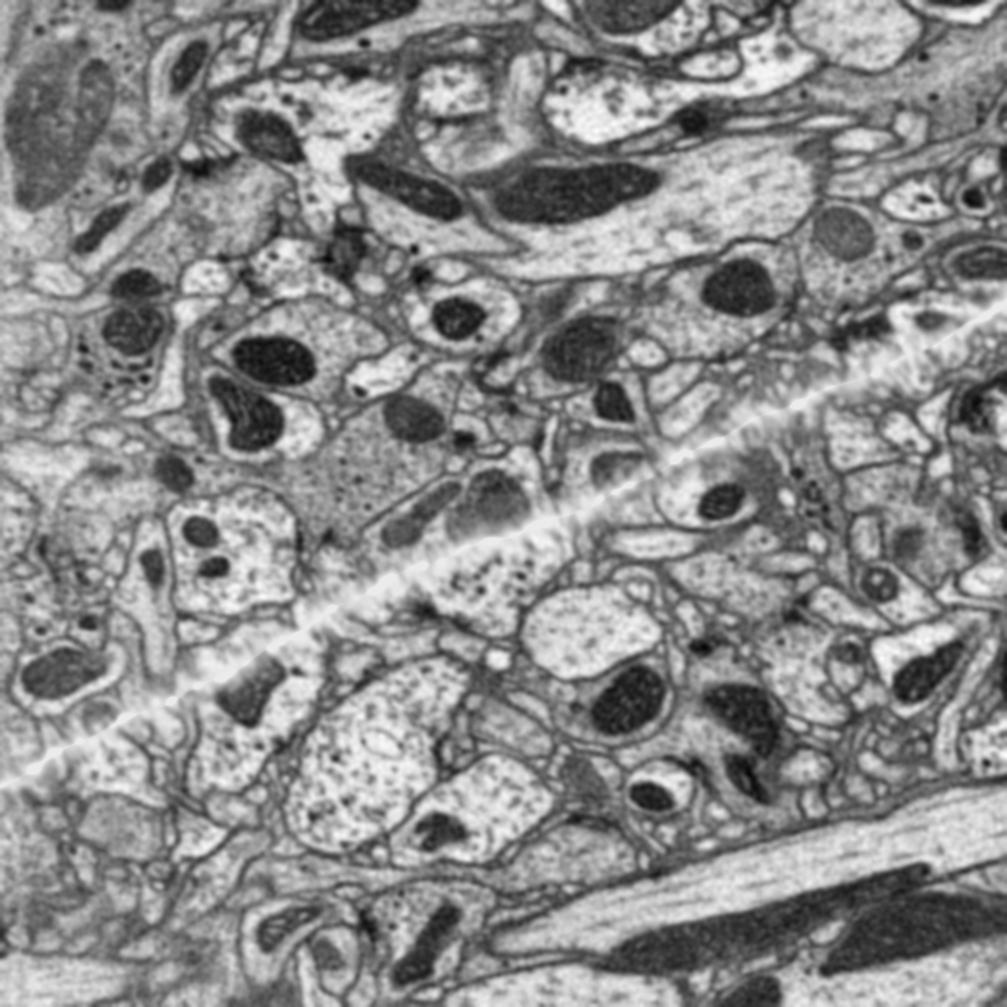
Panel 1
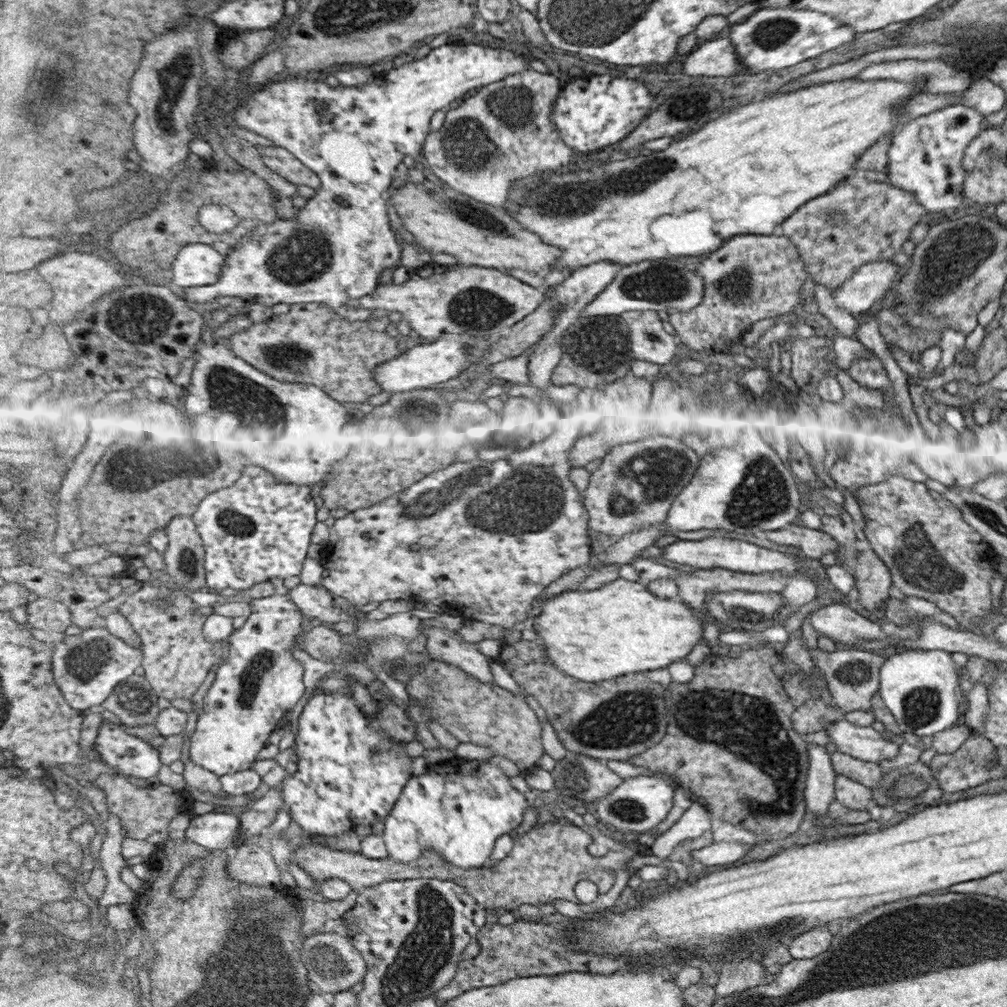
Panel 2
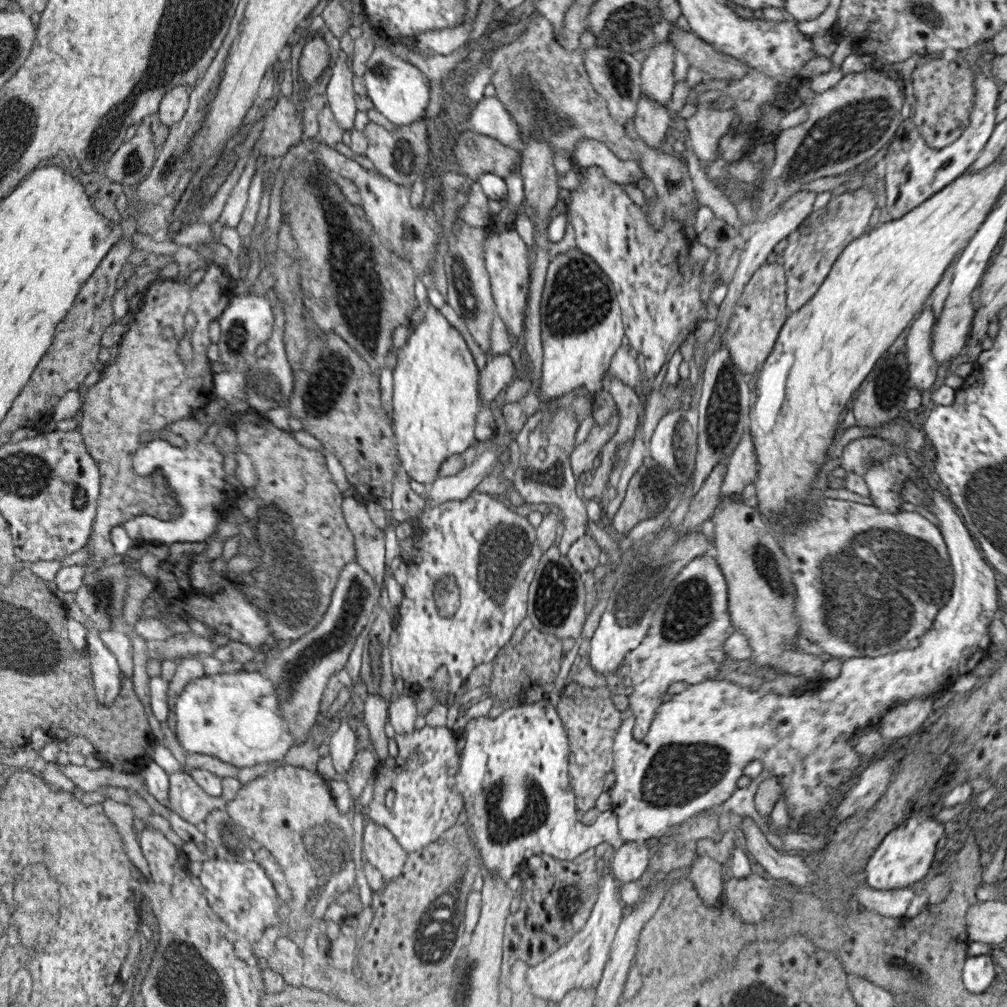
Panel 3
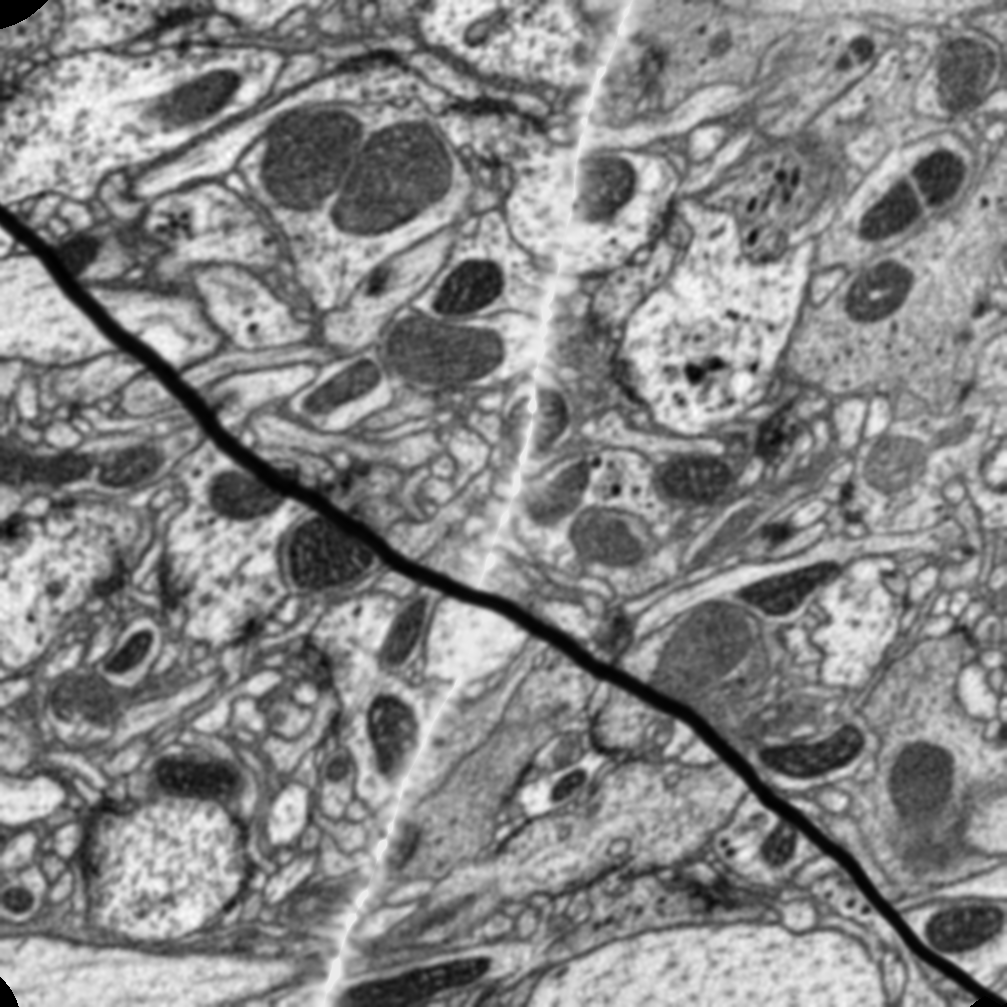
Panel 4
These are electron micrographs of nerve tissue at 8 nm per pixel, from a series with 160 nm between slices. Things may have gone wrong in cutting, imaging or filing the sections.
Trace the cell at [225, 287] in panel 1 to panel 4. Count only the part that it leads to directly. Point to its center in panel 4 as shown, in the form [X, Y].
[700, 144]

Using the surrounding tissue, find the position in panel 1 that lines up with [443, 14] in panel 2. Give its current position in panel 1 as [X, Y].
[427, 7]

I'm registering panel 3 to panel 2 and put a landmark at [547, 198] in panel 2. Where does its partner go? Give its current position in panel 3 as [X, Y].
[809, 529]

